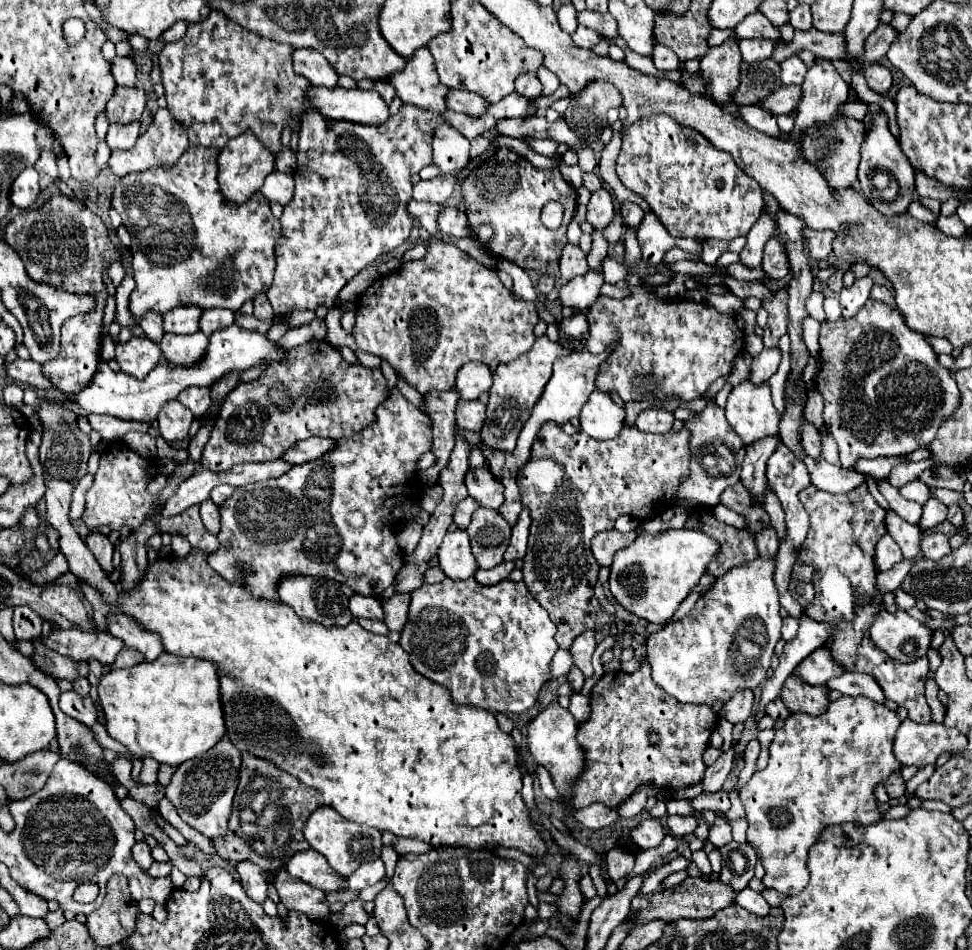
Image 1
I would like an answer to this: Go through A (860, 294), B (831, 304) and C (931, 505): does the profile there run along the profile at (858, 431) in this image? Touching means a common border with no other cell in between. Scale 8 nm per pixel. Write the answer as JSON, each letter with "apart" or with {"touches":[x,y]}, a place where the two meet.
{"A":{"touches":[856,312]},"B":{"touches":[832,321]},"C":"apart"}

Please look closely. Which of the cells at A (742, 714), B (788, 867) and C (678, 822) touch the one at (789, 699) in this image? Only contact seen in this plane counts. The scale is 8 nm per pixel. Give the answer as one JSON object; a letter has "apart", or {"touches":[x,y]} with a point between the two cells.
{"A":"apart","B":{"touches":[812,714]},"C":"apart"}

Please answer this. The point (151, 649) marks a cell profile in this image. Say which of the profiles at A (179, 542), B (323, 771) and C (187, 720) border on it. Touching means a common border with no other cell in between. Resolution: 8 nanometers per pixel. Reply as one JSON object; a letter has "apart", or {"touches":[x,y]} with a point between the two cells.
{"A":"apart","B":{"touches":[142,627]},"C":{"touches":[154,660]}}

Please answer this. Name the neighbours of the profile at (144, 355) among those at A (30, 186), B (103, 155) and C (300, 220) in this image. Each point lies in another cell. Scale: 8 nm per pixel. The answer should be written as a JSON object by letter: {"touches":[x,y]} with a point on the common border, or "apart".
{"A":"apart","B":"apart","C":"apart"}

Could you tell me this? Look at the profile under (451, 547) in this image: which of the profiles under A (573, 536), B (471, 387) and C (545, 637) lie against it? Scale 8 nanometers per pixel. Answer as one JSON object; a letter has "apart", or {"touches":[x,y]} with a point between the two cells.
{"A":"apart","B":"apart","C":{"touches":[457,579]}}

